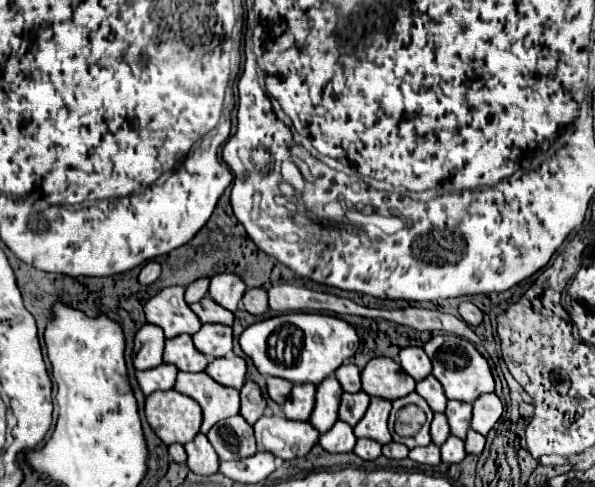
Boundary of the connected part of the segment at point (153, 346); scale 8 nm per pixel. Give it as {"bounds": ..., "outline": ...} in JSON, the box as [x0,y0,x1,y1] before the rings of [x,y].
{"bounds":[133,324,165,370],"outline":[[[145,324],[135,334],[135,346],[133,346],[133,366],[137,370],[155,368],[163,362],[163,346],[165,346],[165,334],[155,324]]]}

